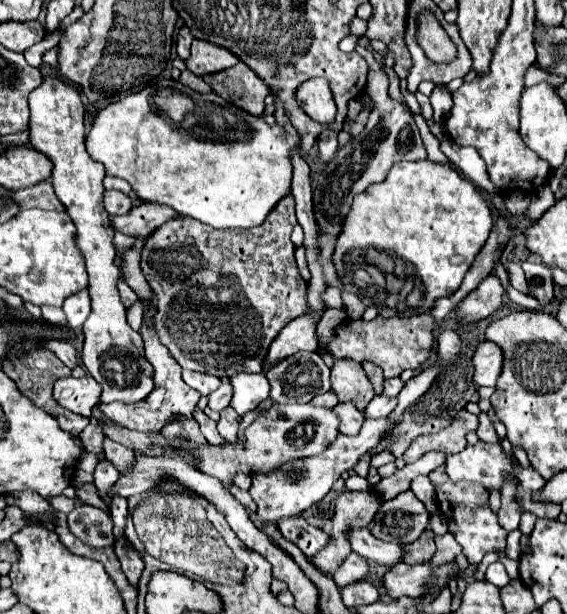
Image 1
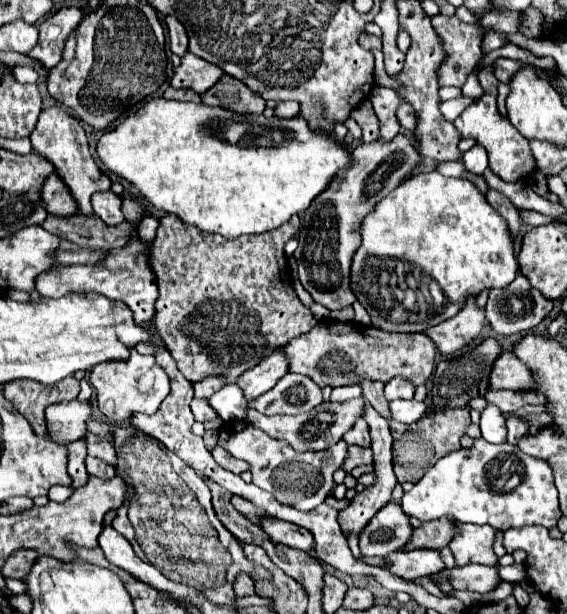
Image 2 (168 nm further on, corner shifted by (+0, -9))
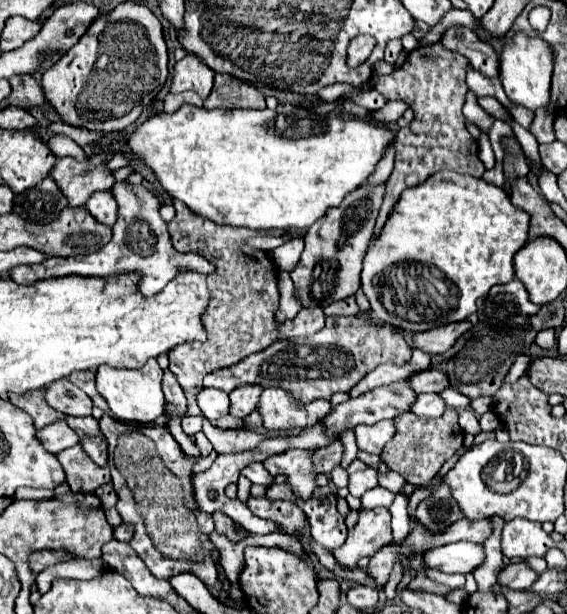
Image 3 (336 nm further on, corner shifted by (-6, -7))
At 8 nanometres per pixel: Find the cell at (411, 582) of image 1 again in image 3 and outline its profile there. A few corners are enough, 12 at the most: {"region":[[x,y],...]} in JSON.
{"region":[[522,561],[508,563],[498,583],[510,589],[530,589],[538,575]]}

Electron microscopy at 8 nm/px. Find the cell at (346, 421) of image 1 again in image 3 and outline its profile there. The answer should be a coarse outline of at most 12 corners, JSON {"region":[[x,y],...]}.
{"region":[[392,421],[354,427],[360,451],[380,455],[394,435]]}

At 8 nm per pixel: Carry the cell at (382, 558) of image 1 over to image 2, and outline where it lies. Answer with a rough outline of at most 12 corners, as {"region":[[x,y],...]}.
{"region":[[396,551],[390,573],[412,581],[446,569],[440,551]]}

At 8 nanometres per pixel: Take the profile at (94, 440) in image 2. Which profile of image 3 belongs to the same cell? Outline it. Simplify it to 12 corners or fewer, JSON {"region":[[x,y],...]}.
{"region":[[66,417],[80,439],[102,437],[94,417]]}

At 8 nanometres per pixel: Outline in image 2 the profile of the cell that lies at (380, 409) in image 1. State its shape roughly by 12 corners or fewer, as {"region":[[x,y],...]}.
{"region":[[416,399],[390,403],[396,421],[422,419],[428,405]]}

